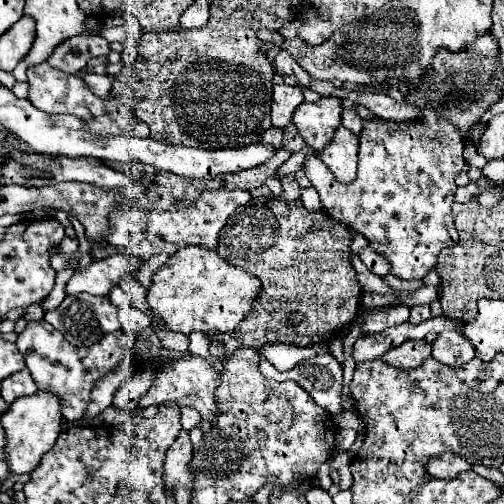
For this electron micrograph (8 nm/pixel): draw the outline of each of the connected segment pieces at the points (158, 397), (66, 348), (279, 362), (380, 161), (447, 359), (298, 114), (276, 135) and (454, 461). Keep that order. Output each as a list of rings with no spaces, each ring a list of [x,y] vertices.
[[[184,354],[176,360],[168,360],[154,372],[152,386],[140,398],[138,408],[148,408],[152,404],[164,404],[164,402],[176,402],[178,406],[196,408],[204,420],[212,422],[214,416],[218,416],[216,404],[214,404],[214,390],[218,388],[218,380],[220,380],[220,374],[204,358],[194,354]]]
[[[30,320],[26,330],[18,336],[16,344],[18,342],[20,342],[18,350],[28,360],[28,370],[32,374],[34,384],[40,390],[46,390],[60,398],[62,402],[60,414],[64,420],[78,420],[86,410],[86,402],[90,400],[90,390],[94,382],[122,362],[124,354],[132,346],[132,336],[124,330],[118,330],[114,334],[106,334],[98,344],[86,348],[74,346],[68,340],[64,340],[64,336],[58,330],[54,330],[46,320],[40,322]]]
[[[266,344],[264,348],[260,348],[260,356],[270,360],[278,370],[290,370],[300,360],[322,352],[328,352],[328,344],[314,344],[308,348],[294,346],[294,344]]]
[[[486,34],[474,42],[470,52],[438,52],[438,56],[434,56],[434,74],[428,74],[432,84],[412,88],[408,94],[408,102],[422,108],[422,118],[418,118],[416,124],[406,126],[400,122],[386,122],[382,118],[364,120],[358,150],[358,174],[354,182],[338,184],[320,158],[306,160],[306,176],[320,194],[320,202],[328,214],[364,234],[364,238],[370,242],[370,248],[390,262],[390,274],[402,280],[422,280],[436,266],[438,254],[444,248],[458,244],[458,232],[452,220],[452,202],[456,192],[454,178],[464,168],[462,148],[466,130],[476,124],[478,118],[496,102],[494,92],[486,92],[492,88],[490,72],[498,68],[496,46],[498,44],[492,34]]]
[[[440,332],[432,342],[432,358],[446,366],[462,366],[476,356],[472,344],[458,332]]]
[[[338,98],[302,102],[294,112],[294,124],[310,148],[322,150],[332,142],[334,130],[340,126],[342,110],[344,108]]]
[[[268,128],[264,134],[262,134],[262,138],[260,138],[260,142],[264,142],[264,144],[270,144],[272,148],[280,148],[282,146],[282,130],[276,130],[276,128]]]
[[[444,452],[440,456],[434,456],[426,464],[426,472],[432,478],[444,478],[444,480],[454,478],[460,472],[466,472],[466,470],[470,470],[470,464],[466,460],[462,460],[460,456],[452,454],[452,452]]]

